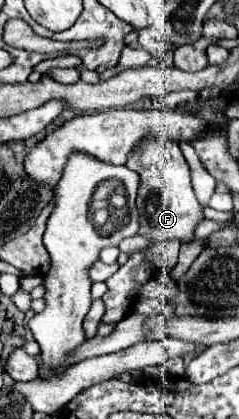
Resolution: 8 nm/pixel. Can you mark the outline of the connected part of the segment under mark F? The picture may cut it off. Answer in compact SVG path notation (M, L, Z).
M148 140L140 148L136 148L134 156L130 156L126 166L138 172L140 176L140 188L136 198L136 208L140 214L138 234L148 238L150 242L166 242L166 240L178 240L182 244L192 242L194 230L204 220L204 214L200 202L194 196L190 168L178 144Z

